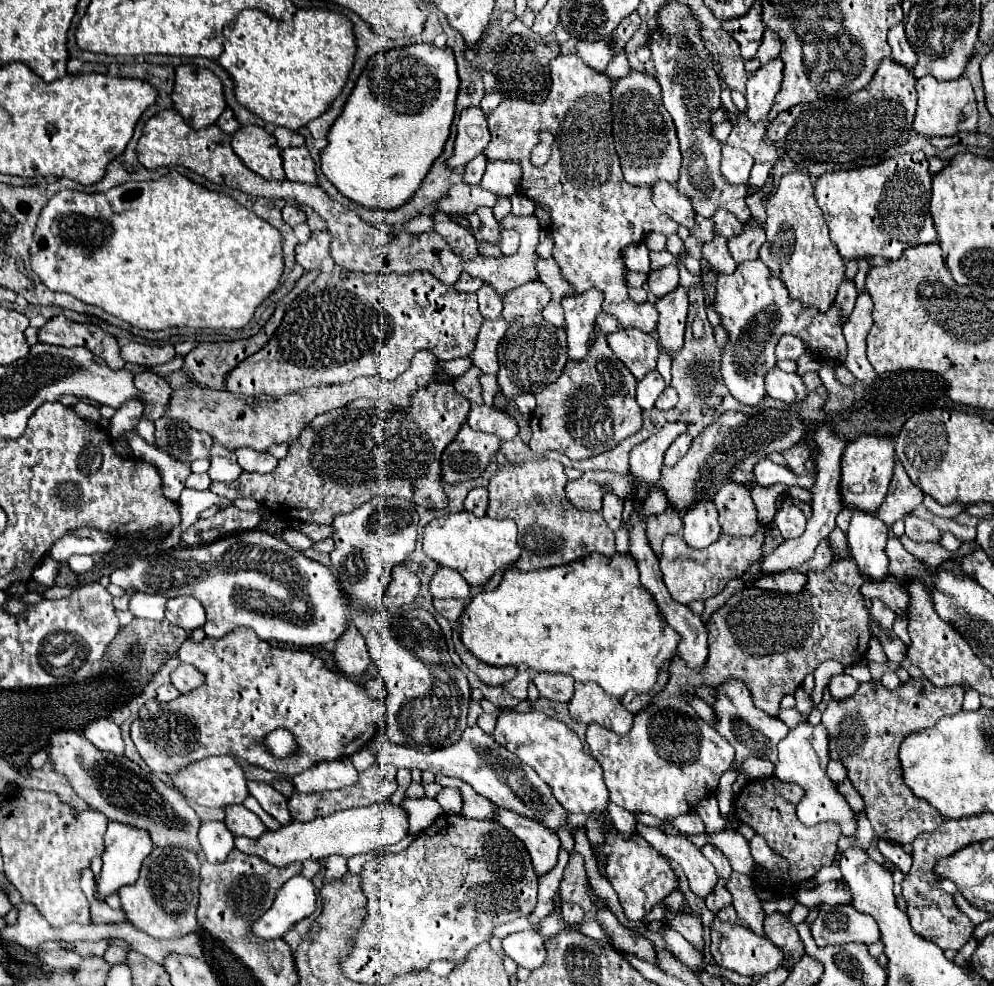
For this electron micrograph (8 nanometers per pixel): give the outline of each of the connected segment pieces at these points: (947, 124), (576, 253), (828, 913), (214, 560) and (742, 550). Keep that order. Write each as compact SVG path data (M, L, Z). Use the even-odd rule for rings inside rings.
M923 76L917 80L917 112L913 120L913 128L927 136L955 136L957 132L977 132L977 104L975 104L975 92L971 88L971 82L967 78L947 80L939 82L931 76Z
M561 54L549 64L551 86L549 94L543 102L527 102L527 100L509 100L503 102L487 116L491 142L485 148L485 156L489 160L519 160L523 176L521 176L521 192L529 200L549 206L551 210L551 238L553 238L553 258L563 270L563 276L575 286L575 292L581 294L589 288L599 288L605 292L603 310L615 314L619 322L629 328L641 328L645 332L653 332L657 326L657 310L653 304L635 304L629 294L627 286L623 284L625 264L621 260L621 252L629 244L637 244L645 238L647 232L661 232L665 236L675 234L677 222L663 214L653 202L649 194L649 186L631 186L625 182L619 156L613 148L611 136L611 86L613 80L601 72L591 70L577 54ZM539 130L549 130L555 136L553 154L547 164L533 166L529 162L533 146L539 142Z
M845 904L825 906L811 924L811 936L821 948L849 942L873 944L879 940L879 930L871 916L857 912L851 904Z
M263 530L229 534L227 538L197 548L171 548L167 552L159 552L153 558L135 558L129 568L113 570L111 582L121 588L161 594L165 598L181 594L197 598L207 612L207 624L203 626L203 630L211 638L221 638L237 626L249 626L263 640L279 640L295 646L321 646L339 638L347 628L349 608L339 594L337 578L333 576L333 572L321 562L303 556L303 552L291 548L283 540Z
M761 524L761 530L751 538L721 536L705 550L689 548L679 534L667 536L663 542L663 554L661 554L661 576L673 600L681 604L689 604L693 600L707 600L711 596L717 596L731 578L741 576L755 560L761 558L763 526L765 524Z

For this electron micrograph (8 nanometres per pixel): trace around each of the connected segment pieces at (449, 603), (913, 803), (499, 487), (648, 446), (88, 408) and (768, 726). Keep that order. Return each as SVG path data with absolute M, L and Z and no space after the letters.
M439 598L433 600L433 608L443 618L447 618L449 622L457 622L459 620L459 614L461 614L465 604L467 604L467 600L439 600Z
M911 678L893 692L887 690L881 682L871 680L871 682L861 684L855 690L855 694L845 700L829 700L829 704L823 712L823 726L827 728L827 734L829 734L829 758L843 762L843 766L847 768L847 776L853 782L853 786L861 792L865 804L867 804L867 818L873 824L875 834L881 840L903 846L903 844L911 844L919 834L933 834L941 826L943 816L937 814L935 808L927 806L927 802L915 798L911 794L911 790L907 790L907 784L903 782L903 776L901 776L897 750L899 750L899 744L903 742L903 738L909 736L911 732L935 726L939 722L939 718L943 718L943 716L957 714L961 710L963 696L965 696L965 690L961 686L939 688L939 686L931 686L931 682L927 682L927 680Z
M497 454L499 470L489 480L489 508L491 518L511 518L519 528L521 556L517 568L523 572L551 568L575 562L587 554L599 552L603 556L615 554L615 534L609 530L601 512L577 510L565 494L565 468L559 462L539 458L527 462L513 462Z
M667 422L657 434L643 440L639 446L631 450L629 472L635 478L639 478L637 484L651 488L659 480L661 466L663 466L663 454L671 446L671 442L683 432L687 432L685 422Z
M79 402L73 406L73 410L83 418L83 420L89 420L89 422L99 422L101 416L99 416L99 410L87 402Z
M727 680L723 686L715 688L715 702L713 702L713 714L715 714L715 730L731 744L735 746L735 764L739 766L749 756L761 756L771 762L775 762L777 744L783 736L787 736L789 728L785 722L781 722L777 716L763 714L757 706L753 706L751 692L747 690L743 680Z

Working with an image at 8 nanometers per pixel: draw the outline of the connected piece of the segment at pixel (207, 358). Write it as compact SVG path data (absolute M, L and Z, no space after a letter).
M277 306L273 316L269 318L269 322L263 326L263 330L257 334L257 336L251 336L247 340L237 340L233 344L229 342L217 342L217 344L211 344L211 342L205 342L205 344L199 344L195 350L191 350L187 356L185 356L185 368L189 370L191 378L195 384L199 386L207 386L207 388L213 388L213 390L223 390L223 380L227 376L227 372L237 366L241 360L245 360L247 356L259 352L267 340L271 338L271 334L275 332L275 328L279 326L285 313L285 306Z

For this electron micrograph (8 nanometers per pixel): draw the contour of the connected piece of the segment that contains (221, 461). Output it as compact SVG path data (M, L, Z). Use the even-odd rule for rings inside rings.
M211 458L209 476L211 480L219 482L235 482L241 476L243 468L237 462L231 462L229 458Z

